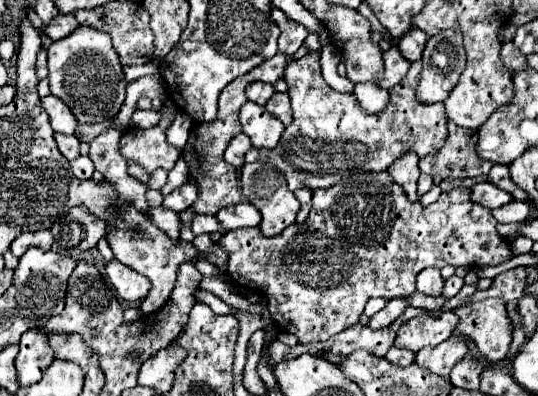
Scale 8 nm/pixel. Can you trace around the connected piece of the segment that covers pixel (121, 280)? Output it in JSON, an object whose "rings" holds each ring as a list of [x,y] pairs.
{"rings":[[[116,259],[106,265],[106,273],[108,273],[110,283],[116,287],[118,295],[128,303],[144,299],[150,291],[150,281],[146,277],[142,277],[140,273],[132,271],[130,267],[122,265]]]}

